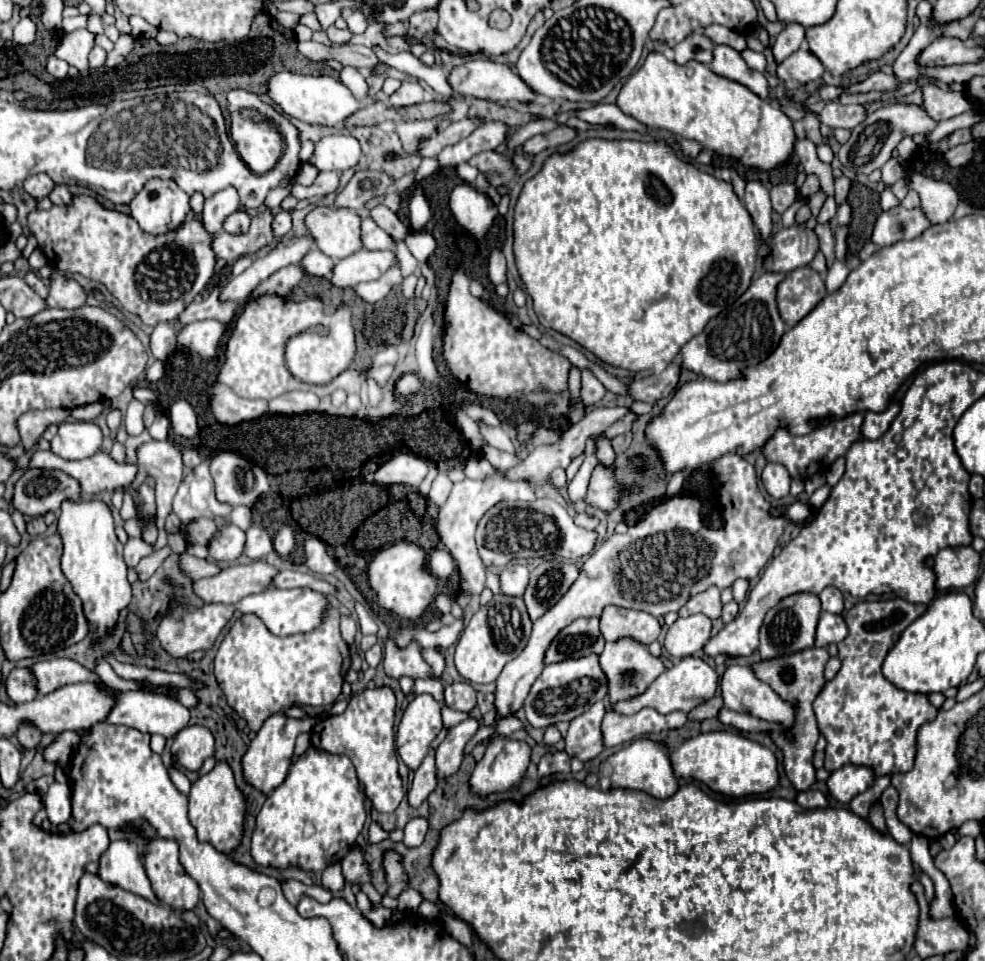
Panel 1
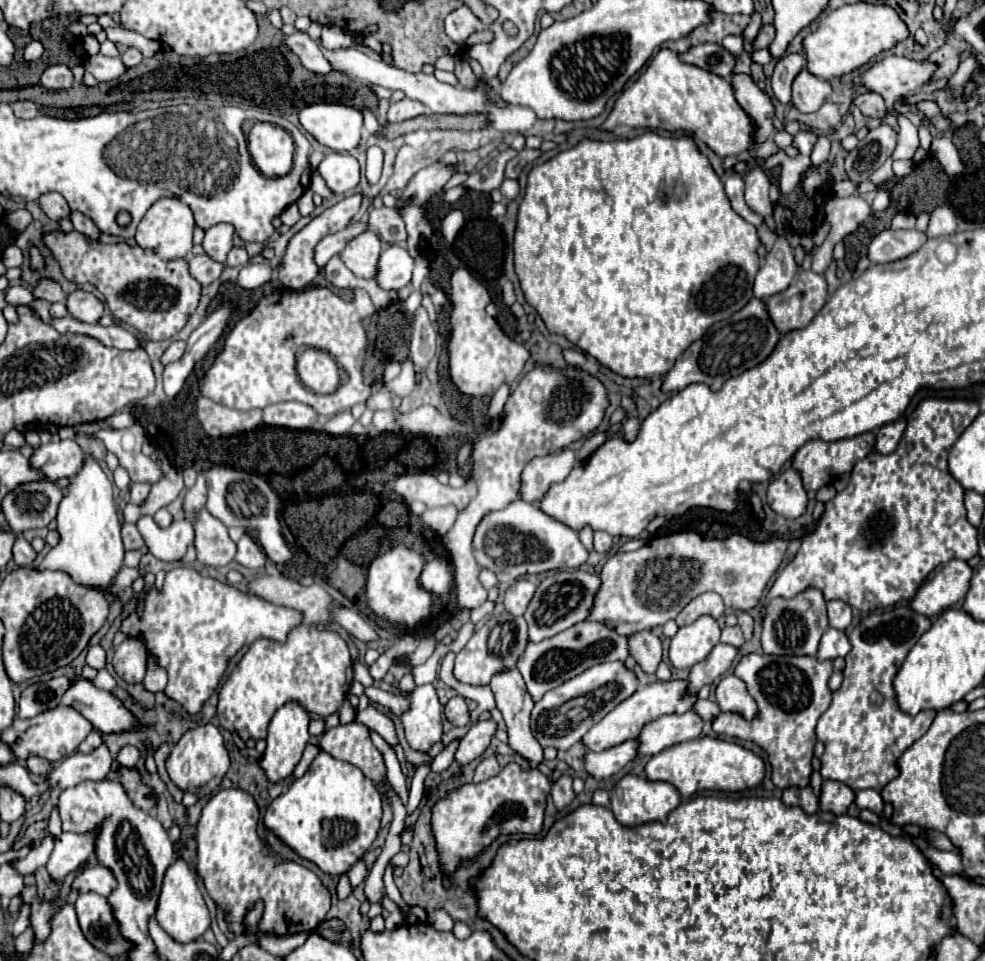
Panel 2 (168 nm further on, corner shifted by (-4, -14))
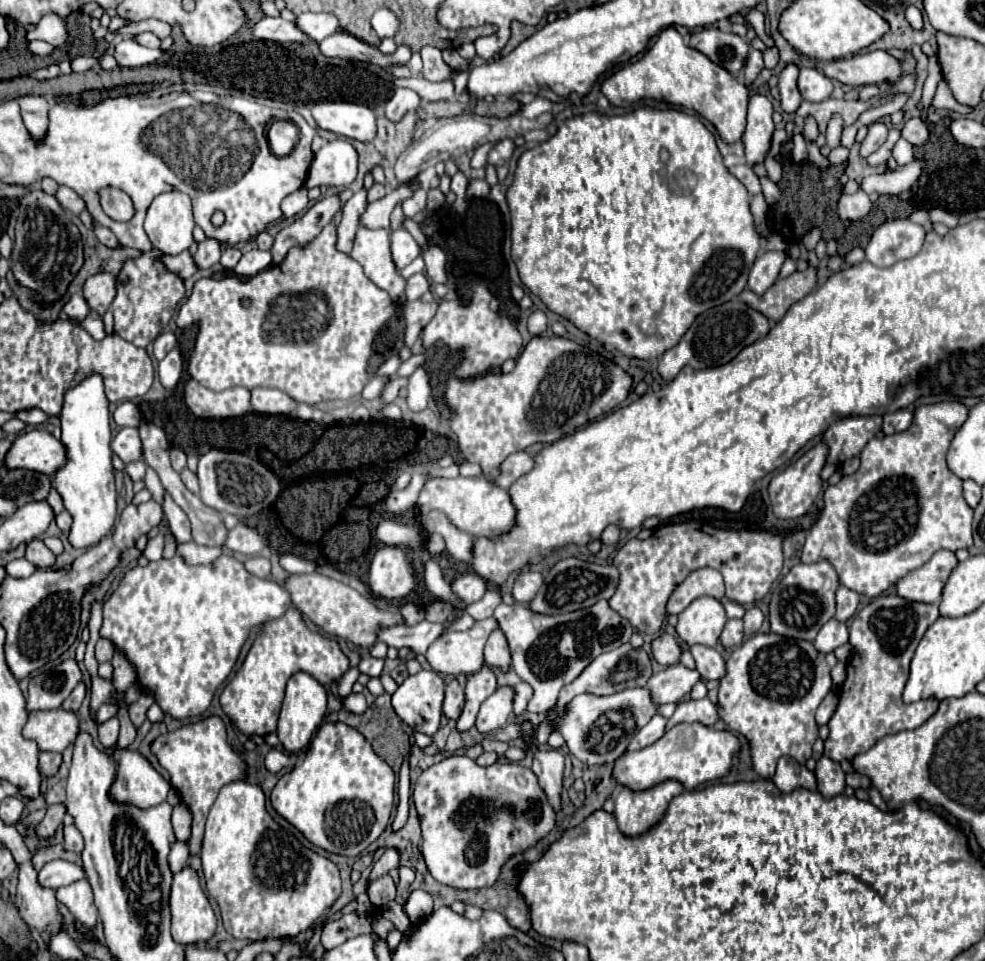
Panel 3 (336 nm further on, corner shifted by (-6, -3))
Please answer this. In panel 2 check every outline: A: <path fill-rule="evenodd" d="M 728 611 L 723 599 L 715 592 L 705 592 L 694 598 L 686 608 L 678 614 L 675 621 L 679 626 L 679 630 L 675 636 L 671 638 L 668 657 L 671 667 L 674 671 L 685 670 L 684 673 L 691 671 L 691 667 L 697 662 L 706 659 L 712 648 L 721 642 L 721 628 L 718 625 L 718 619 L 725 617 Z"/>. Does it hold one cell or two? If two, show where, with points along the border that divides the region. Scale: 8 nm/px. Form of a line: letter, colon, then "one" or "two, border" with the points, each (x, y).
A: two, border (716, 621), (710, 615), (702, 615), (691, 623), (679, 627)

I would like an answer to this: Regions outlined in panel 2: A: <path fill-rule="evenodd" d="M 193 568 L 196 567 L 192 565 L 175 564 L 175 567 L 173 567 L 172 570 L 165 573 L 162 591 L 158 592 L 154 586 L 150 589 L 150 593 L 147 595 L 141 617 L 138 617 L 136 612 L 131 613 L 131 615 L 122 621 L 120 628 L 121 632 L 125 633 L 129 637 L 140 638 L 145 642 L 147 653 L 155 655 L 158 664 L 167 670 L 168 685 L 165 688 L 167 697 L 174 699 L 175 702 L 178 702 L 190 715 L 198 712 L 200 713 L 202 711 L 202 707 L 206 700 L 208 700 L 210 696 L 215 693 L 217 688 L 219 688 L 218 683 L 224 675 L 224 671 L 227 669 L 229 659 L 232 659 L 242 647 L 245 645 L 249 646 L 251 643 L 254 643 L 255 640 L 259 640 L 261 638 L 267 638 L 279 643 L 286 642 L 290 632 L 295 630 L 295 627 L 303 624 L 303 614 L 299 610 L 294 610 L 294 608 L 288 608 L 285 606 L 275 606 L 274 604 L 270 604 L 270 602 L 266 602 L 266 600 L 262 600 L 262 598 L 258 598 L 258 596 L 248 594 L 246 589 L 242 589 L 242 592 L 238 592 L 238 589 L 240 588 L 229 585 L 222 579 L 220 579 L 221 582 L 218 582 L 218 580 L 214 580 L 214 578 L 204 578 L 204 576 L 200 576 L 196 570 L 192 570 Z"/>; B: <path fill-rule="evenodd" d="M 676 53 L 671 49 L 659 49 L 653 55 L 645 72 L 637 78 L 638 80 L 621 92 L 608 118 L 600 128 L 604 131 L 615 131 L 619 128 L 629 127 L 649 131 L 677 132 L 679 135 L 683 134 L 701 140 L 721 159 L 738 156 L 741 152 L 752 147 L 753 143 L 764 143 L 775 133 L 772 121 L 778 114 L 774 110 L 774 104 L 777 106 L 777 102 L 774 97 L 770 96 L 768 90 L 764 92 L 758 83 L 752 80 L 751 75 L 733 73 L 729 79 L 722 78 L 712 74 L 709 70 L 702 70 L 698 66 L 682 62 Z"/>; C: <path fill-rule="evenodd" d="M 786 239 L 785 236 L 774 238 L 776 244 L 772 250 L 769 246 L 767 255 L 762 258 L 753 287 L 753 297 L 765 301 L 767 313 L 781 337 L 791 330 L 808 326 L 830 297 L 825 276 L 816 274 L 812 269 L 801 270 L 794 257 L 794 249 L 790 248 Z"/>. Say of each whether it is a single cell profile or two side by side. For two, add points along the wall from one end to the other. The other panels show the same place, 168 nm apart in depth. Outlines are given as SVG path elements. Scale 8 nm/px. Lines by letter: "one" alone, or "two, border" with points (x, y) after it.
A: one
B: two, border (729, 79), (728, 81), (731, 84), (735, 100), (754, 123), (754, 142)
C: two, border (800, 268), (794, 279), (784, 289), (774, 293), (766, 301)

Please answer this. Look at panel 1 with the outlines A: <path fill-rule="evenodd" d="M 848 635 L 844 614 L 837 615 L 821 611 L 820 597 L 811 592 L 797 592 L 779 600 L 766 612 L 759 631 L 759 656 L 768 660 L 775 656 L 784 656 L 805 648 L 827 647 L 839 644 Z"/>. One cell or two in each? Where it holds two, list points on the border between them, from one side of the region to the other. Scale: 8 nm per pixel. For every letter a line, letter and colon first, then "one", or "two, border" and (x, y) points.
A: two, border (821, 611), (815, 629), (815, 646)

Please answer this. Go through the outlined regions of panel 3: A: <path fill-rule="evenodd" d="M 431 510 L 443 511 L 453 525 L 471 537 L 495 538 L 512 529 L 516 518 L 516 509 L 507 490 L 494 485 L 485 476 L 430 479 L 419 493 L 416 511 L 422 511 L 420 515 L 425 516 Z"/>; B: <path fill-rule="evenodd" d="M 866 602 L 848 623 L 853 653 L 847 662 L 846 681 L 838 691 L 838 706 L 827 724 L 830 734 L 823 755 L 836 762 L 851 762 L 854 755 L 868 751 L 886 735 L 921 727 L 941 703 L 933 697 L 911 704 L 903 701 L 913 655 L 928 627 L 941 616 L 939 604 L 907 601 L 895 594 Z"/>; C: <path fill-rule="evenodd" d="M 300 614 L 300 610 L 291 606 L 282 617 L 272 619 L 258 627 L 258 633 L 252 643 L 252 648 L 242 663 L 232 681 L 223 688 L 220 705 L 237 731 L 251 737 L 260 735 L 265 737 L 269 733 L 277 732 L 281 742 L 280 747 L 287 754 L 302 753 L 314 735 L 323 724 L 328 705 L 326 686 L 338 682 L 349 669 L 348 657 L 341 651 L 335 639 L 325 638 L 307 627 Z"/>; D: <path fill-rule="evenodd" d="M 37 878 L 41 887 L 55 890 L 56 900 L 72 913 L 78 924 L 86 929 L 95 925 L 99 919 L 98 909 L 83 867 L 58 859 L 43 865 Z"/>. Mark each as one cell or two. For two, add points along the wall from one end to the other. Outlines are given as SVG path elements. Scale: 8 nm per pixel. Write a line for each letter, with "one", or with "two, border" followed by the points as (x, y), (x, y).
A: one
B: one
C: two, border (325, 687), (311, 674), (295, 671), (284, 687), (276, 718), (277, 731)
D: two, border (84, 878), (78, 878), (54, 889)

